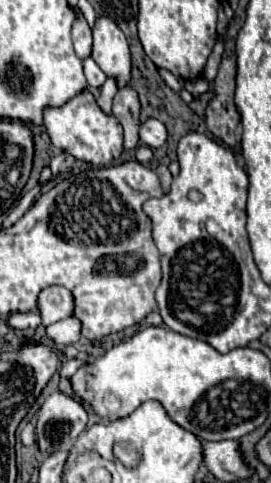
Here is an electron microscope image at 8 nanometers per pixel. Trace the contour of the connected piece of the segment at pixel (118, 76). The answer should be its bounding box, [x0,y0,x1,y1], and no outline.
[91,18,131,86]

